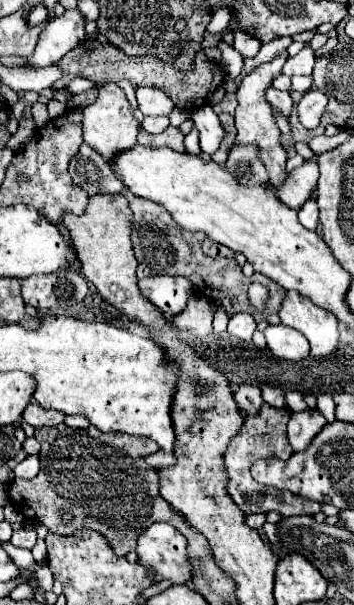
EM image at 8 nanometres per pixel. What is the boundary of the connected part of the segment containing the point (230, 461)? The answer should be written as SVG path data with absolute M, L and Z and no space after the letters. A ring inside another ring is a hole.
M269 403L261 405L261 413L257 413L257 417L247 417L245 425L241 427L241 431L231 437L227 451L223 453L223 463L225 463L225 473L227 473L227 491L231 495L231 499L235 503L239 503L241 511L245 515L253 515L253 513L269 513L269 511L277 511L283 517L291 517L291 515L313 515L320 512L320 503L303 499L303 497L295 497L293 493L283 491L279 497L273 495L267 487L259 485L257 481L253 481L249 467L255 459L259 457L289 457L293 453L289 439L287 439L287 421L289 421L289 409L275 409Z

